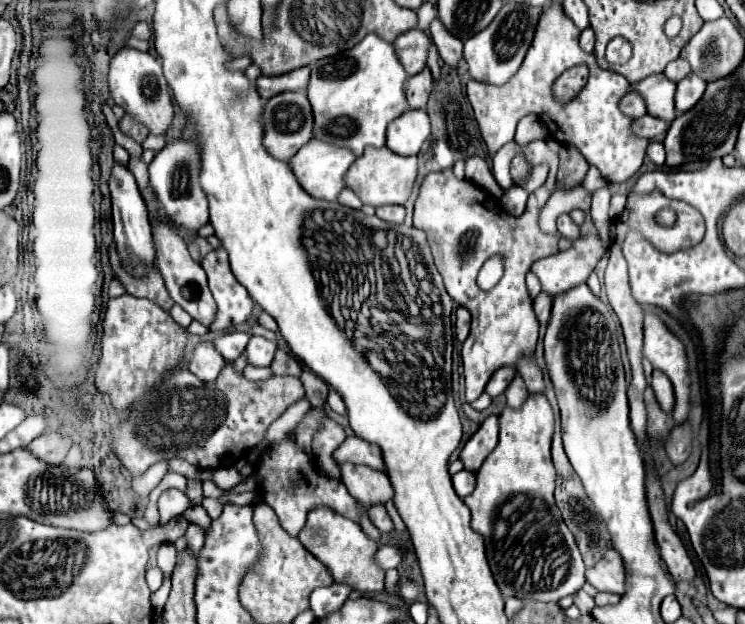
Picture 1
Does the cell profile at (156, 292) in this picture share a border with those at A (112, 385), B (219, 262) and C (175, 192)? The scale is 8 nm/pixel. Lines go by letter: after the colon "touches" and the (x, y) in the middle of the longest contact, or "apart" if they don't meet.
A: touches (149, 299)
B: apart
C: apart

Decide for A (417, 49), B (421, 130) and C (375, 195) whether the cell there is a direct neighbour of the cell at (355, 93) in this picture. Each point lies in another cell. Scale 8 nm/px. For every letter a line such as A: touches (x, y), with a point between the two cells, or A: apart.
A: touches (400, 60)
B: touches (390, 123)
C: touches (370, 146)

